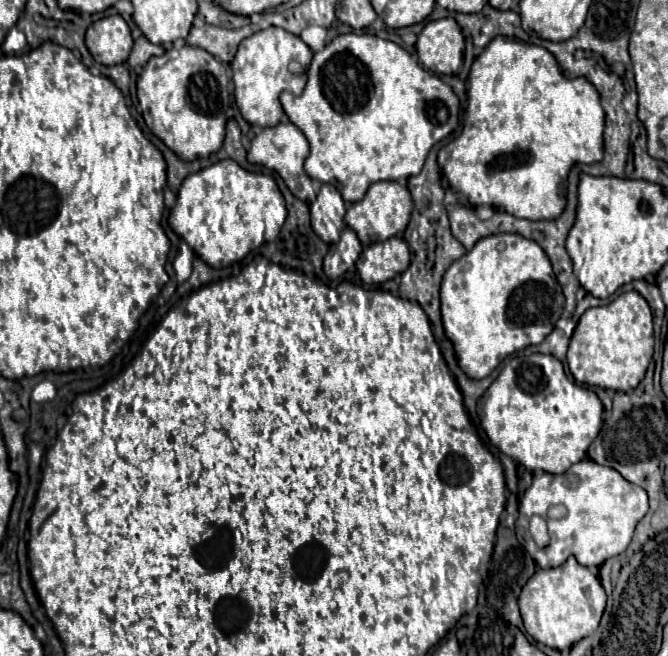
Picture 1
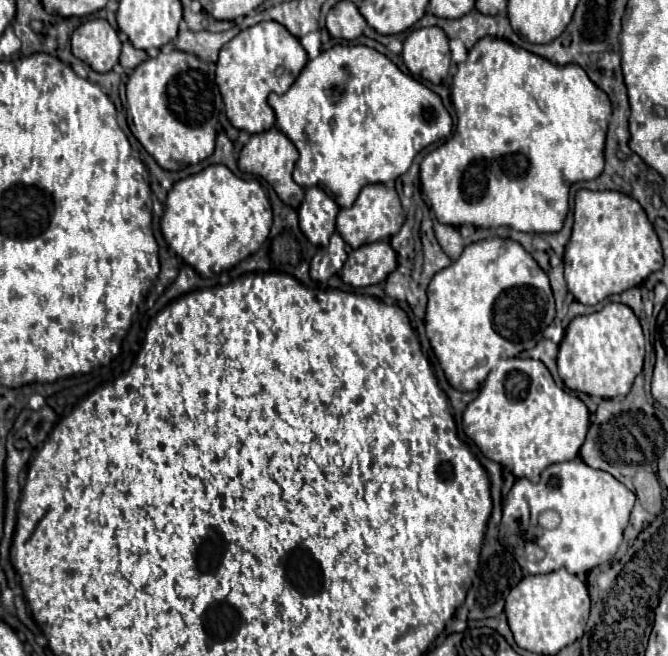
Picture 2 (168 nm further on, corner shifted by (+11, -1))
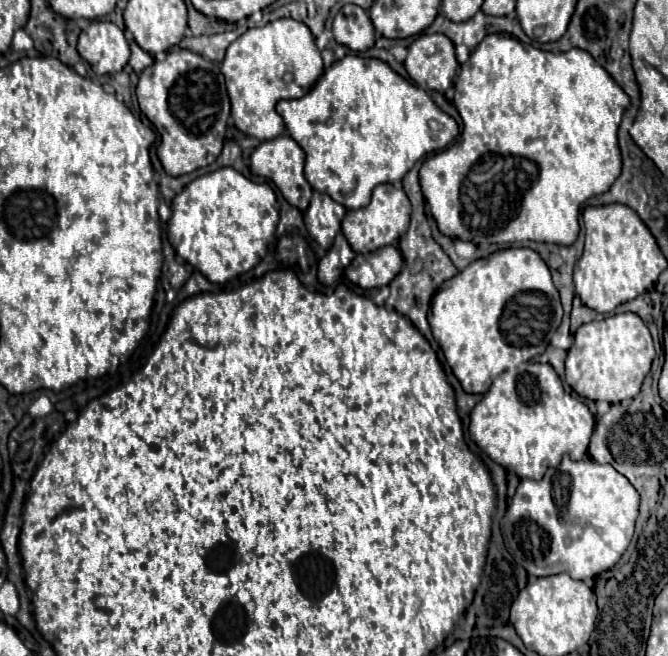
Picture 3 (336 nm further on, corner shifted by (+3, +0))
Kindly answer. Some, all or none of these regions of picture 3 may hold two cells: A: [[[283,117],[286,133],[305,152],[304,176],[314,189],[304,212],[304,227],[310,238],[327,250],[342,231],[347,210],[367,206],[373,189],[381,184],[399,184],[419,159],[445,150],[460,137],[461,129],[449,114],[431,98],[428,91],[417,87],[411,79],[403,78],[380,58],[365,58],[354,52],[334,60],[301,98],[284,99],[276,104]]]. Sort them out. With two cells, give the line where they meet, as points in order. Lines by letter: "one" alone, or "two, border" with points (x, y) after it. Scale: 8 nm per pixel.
A: two, border (314, 190), (328, 193), (346, 210)

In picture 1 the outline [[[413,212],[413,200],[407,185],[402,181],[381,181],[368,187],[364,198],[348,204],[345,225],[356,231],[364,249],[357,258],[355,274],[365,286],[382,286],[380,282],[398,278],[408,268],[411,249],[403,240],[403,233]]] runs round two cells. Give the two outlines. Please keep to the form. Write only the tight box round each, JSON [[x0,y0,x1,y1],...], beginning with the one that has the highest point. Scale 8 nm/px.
[[345,181,413,246],[355,235,411,286]]

